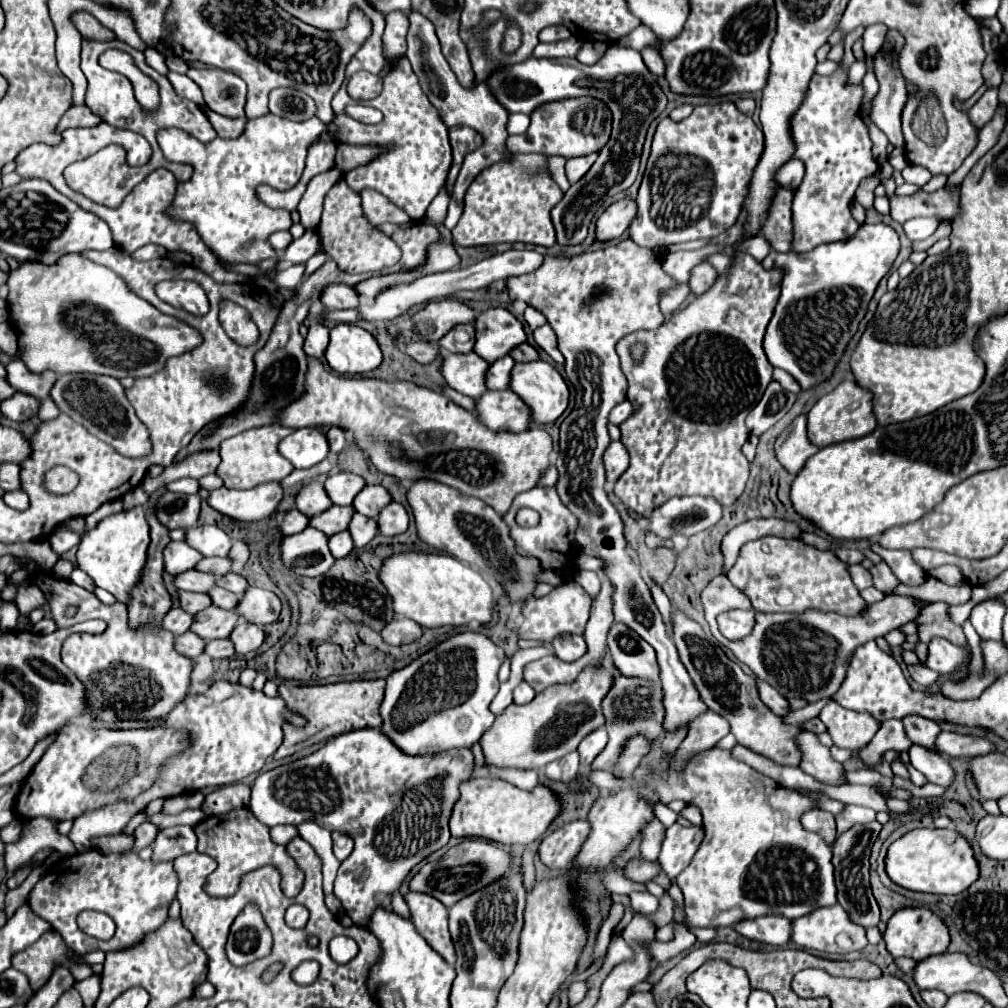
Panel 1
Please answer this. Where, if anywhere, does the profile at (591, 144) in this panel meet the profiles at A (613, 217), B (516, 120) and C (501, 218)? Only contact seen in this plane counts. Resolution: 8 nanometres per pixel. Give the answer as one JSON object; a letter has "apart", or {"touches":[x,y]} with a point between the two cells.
{"A":"apart","B":{"touches":[525,130]},"C":{"touches":[532,153]}}

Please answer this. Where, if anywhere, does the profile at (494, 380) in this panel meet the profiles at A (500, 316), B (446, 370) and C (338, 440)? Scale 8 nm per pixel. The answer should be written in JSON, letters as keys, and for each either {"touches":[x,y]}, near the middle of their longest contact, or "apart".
{"A":{"touches":[499,358]},"B":{"touches":[484,377]},"C":"apart"}

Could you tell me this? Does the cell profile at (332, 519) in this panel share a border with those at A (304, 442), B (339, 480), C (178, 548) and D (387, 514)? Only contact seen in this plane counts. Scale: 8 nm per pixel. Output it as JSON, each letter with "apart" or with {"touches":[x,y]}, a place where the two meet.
{"A":"apart","B":{"touches":[342,505]},"C":"apart","D":"apart"}

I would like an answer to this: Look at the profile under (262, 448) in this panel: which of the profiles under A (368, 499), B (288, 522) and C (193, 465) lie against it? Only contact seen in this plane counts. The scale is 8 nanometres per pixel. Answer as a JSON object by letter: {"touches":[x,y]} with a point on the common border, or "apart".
{"A":"apart","B":"apart","C":{"touches":[220,460]}}

